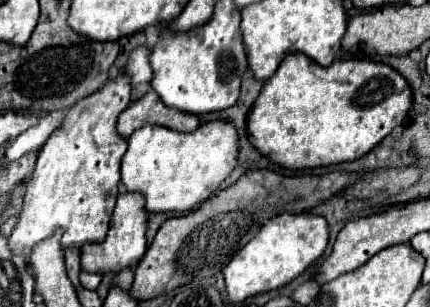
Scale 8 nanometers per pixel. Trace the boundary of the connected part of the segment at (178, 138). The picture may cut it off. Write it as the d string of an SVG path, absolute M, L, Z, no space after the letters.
M209 122L199 126L193 134L177 134L175 130L165 130L163 126L141 126L129 138L129 148L121 162L121 184L127 192L137 192L145 198L147 212L191 212L201 202L211 198L219 184L231 174L237 162L237 130L227 122Z

